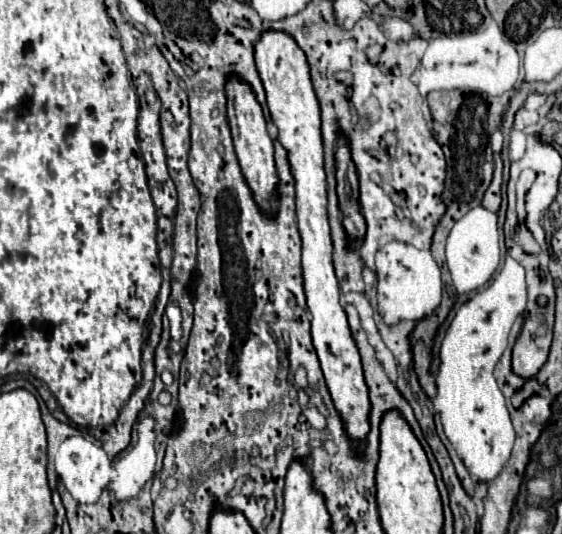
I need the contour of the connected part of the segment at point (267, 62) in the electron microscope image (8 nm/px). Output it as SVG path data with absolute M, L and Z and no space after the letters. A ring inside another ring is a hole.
M267 30L255 44L255 64L257 72L263 80L267 92L267 106L271 110L271 118L279 128L277 140L287 148L289 162L293 168L293 176L297 182L297 220L299 232L303 240L303 280L307 306L311 312L311 334L313 346L317 350L321 370L325 374L331 398L341 418L345 420L345 430L353 440L365 440L369 432L369 394L365 388L361 360L351 338L345 310L341 306L341 292L333 272L333 244L327 222L327 184L323 172L323 144L321 144L321 118L319 118L319 102L313 92L309 64L305 52L297 46L293 36Z

